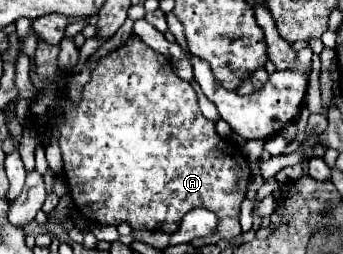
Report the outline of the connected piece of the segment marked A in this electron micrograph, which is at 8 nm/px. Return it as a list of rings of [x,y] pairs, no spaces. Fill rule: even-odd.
[[[139,37],[131,39],[131,47],[129,43],[111,51],[107,57],[103,57],[97,65],[95,71],[91,71],[91,81],[83,87],[81,91],[81,101],[73,103],[69,99],[69,79],[61,73],[59,65],[57,65],[57,55],[59,55],[59,45],[47,45],[45,41],[39,41],[37,51],[35,51],[35,65],[37,65],[37,77],[39,79],[47,79],[45,87],[37,91],[37,97],[33,103],[29,103],[29,115],[35,115],[39,123],[53,123],[59,129],[59,147],[61,147],[61,155],[63,155],[63,173],[67,179],[67,187],[71,193],[71,199],[75,203],[75,207],[89,219],[89,221],[97,221],[101,225],[119,225],[119,223],[129,223],[131,229],[135,231],[165,231],[165,233],[175,233],[175,229],[179,229],[181,219],[185,217],[185,213],[189,213],[195,207],[205,207],[213,213],[217,213],[217,217],[235,217],[239,215],[239,205],[245,199],[247,193],[247,183],[251,179],[251,169],[249,169],[249,161],[247,157],[243,157],[243,153],[237,149],[237,145],[233,145],[231,141],[225,141],[217,135],[215,131],[215,123],[205,119],[199,105],[197,105],[197,93],[193,91],[193,87],[179,79],[171,67],[171,61],[167,61],[167,57],[163,57],[161,53],[153,51],[151,47],[147,47]]]

